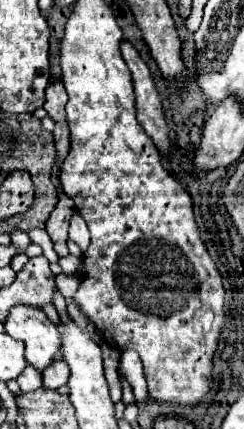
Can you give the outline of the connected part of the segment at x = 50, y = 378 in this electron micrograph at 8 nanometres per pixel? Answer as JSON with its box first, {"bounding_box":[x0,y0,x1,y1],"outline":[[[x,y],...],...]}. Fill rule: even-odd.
{"bounding_box":[43,368,69,390],"outline":[[[47,368],[43,372],[43,386],[57,390],[59,386],[67,384],[67,378],[69,378],[69,370],[67,368]]]}

